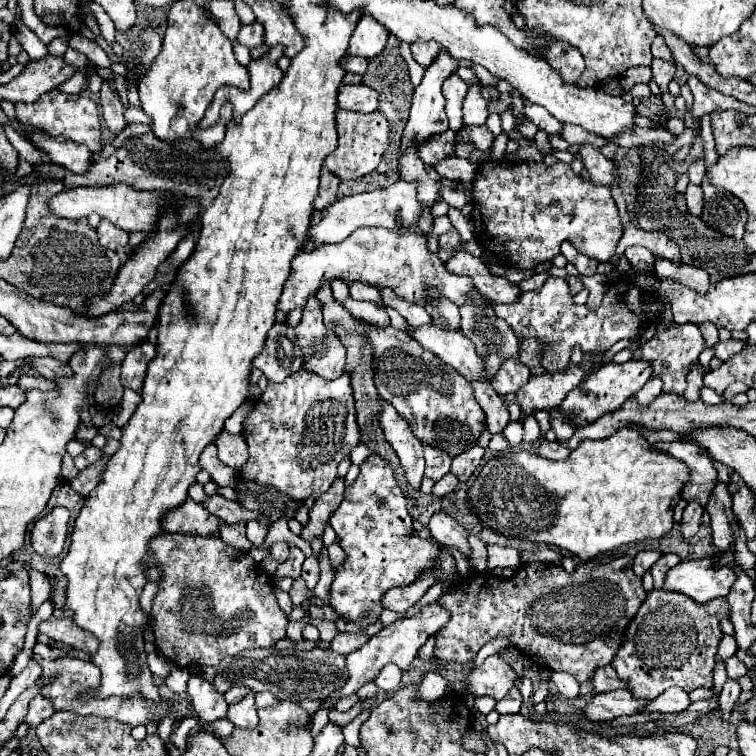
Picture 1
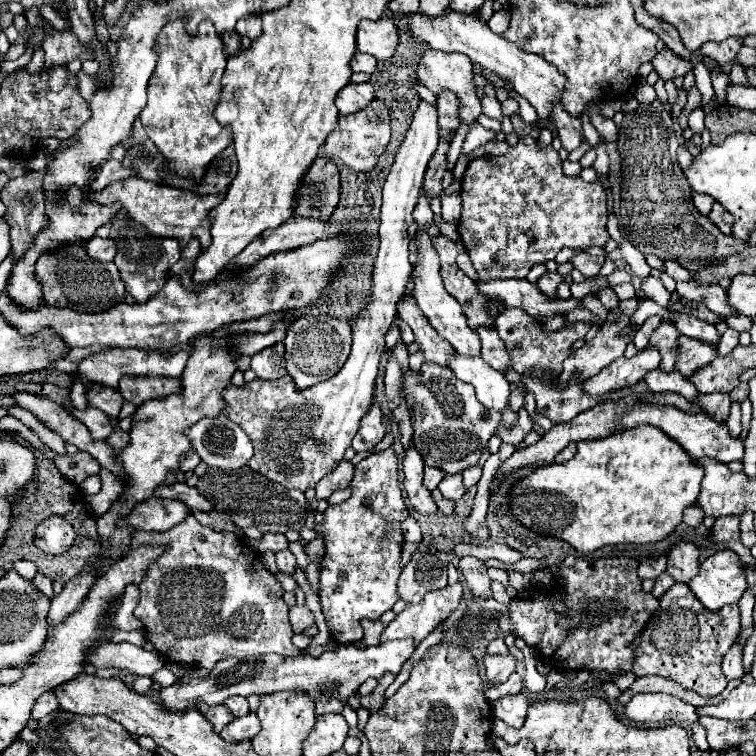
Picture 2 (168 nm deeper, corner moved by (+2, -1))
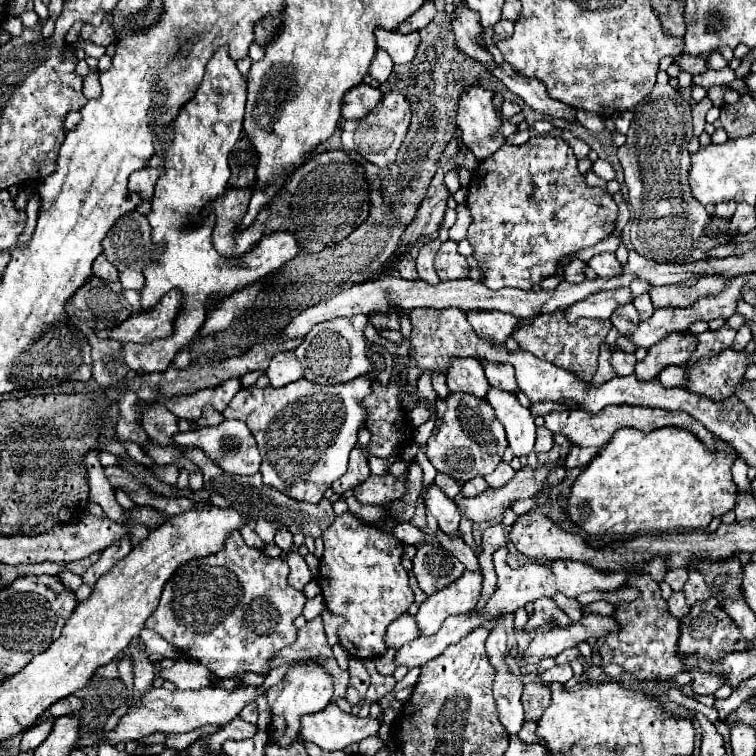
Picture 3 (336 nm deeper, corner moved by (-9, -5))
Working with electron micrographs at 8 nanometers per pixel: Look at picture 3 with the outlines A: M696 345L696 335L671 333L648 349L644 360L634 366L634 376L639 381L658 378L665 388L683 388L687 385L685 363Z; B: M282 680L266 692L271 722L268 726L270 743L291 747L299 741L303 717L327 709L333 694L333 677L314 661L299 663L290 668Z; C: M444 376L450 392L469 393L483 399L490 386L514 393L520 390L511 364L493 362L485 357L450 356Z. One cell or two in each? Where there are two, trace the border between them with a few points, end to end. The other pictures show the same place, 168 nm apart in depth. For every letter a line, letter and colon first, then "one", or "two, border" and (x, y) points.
A: two, border (684, 366), (667, 365), (658, 374), (658, 377)
B: one
C: two, border (476, 358), (484, 372), (490, 385)

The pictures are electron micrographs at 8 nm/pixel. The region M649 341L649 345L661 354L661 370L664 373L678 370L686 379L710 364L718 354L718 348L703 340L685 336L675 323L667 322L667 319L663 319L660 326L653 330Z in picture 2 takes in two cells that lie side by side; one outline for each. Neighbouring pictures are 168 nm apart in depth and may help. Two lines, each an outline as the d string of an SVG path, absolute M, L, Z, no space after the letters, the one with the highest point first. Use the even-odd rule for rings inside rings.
M667 319L661 321L660 326L653 330L649 345L656 348L661 354L661 370L664 373L671 372L675 369L676 359L678 357L679 349L679 331L675 323L667 322Z
M681 333L679 334L679 349L675 370L689 379L696 370L710 364L717 354L718 348L713 347L712 344L690 338Z

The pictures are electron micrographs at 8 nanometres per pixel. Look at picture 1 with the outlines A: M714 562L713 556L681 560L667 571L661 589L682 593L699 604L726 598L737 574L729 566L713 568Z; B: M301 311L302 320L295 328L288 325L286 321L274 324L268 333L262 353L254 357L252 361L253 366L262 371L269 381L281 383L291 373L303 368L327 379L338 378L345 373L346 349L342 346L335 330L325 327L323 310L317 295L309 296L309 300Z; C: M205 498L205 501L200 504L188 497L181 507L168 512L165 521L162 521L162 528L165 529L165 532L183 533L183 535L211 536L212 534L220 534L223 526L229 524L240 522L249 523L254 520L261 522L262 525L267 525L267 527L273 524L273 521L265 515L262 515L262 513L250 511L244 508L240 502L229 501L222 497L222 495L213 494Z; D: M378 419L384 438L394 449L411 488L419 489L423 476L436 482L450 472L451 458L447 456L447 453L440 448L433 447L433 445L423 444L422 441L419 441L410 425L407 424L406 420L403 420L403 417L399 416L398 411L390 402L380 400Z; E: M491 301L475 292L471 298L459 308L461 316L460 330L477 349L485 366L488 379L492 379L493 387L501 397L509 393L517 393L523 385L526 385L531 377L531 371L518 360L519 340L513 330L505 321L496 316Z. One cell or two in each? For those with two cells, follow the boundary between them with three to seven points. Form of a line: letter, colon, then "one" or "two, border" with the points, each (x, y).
A: one
B: two, border (294, 328), (293, 331), (297, 337), (297, 344), (303, 353), (303, 367)
C: two, border (201, 505), (214, 515), (227, 524)
D: two, border (425, 444), (423, 446), (424, 475)
E: two, border (517, 359), (515, 357), (508, 357), (498, 367), (492, 379)

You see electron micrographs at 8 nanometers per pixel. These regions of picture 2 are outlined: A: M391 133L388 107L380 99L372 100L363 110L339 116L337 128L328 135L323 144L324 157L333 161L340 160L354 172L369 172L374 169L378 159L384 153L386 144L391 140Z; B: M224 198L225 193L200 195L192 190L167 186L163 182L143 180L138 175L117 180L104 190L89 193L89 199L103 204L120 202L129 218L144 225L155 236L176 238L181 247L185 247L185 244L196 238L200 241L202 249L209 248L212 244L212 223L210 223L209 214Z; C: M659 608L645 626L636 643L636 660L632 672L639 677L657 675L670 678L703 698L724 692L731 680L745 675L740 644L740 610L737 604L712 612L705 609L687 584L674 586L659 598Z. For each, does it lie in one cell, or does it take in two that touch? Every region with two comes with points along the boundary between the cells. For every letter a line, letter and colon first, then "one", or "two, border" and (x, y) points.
A: one
B: one
C: two, border (737, 636), (723, 655), (720, 663), (720, 669), (729, 680)

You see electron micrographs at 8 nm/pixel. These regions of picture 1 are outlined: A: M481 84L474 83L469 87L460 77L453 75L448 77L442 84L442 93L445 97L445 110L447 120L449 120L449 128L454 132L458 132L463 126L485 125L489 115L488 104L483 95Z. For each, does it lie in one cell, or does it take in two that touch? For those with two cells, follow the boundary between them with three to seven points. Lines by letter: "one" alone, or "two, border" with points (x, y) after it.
A: two, border (469, 87), (462, 105), (462, 122), (464, 125)

